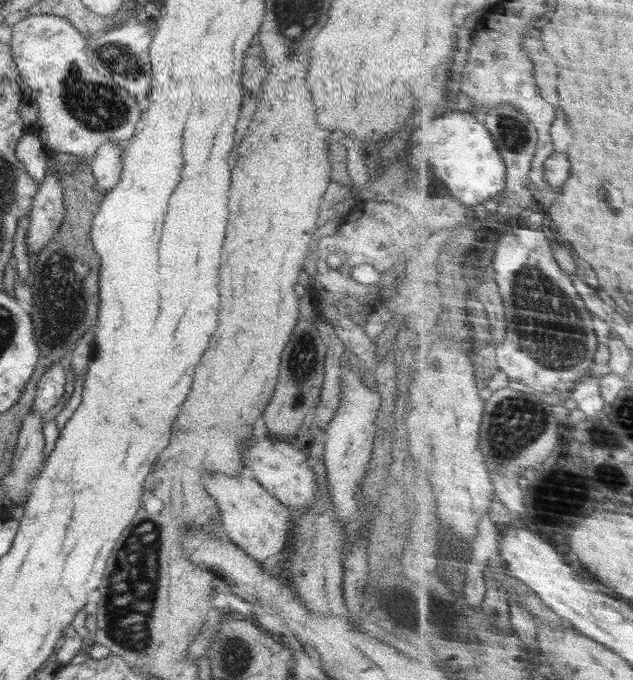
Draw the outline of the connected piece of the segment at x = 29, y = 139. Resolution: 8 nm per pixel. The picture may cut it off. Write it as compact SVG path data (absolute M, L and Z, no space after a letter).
M26 130L16 145L16 157L24 163L28 174L40 186L47 173L47 159L44 153L44 143L38 135Z

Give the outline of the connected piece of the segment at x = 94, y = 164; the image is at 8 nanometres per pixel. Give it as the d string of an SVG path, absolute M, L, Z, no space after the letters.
M106 141L91 158L92 162L88 166L94 177L93 190L99 195L107 195L120 180L123 168L120 154L123 145Z

